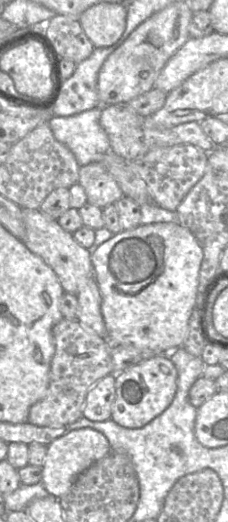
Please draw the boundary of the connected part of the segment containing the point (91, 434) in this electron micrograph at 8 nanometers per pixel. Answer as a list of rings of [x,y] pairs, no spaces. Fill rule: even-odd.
[[[86,427],[67,432],[47,446],[47,453],[42,465],[41,483],[48,493],[55,498],[65,495],[72,487],[75,479],[96,461],[110,453],[111,447],[101,432]]]

